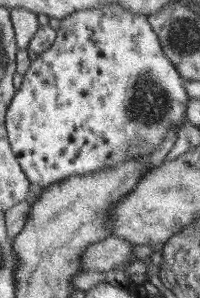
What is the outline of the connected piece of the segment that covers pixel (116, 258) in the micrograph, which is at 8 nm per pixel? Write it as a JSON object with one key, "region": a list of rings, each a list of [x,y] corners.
{"region":[[[117,236],[105,237],[103,241],[91,245],[81,255],[81,267],[84,271],[117,269],[131,262],[133,245]]]}

